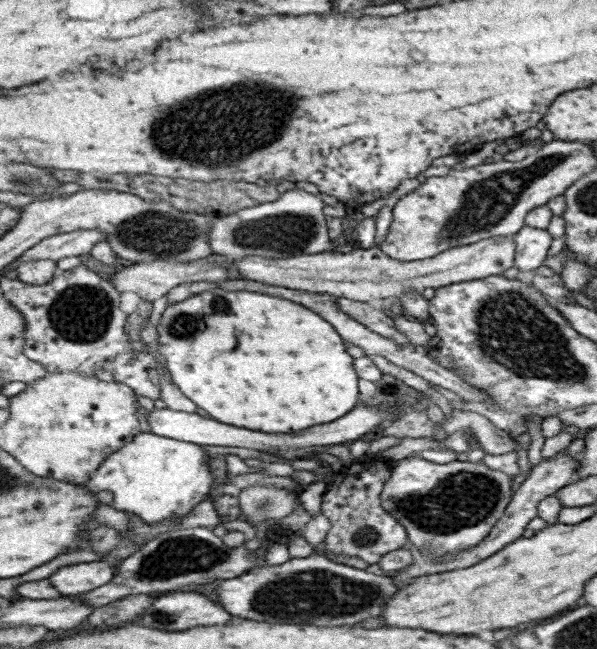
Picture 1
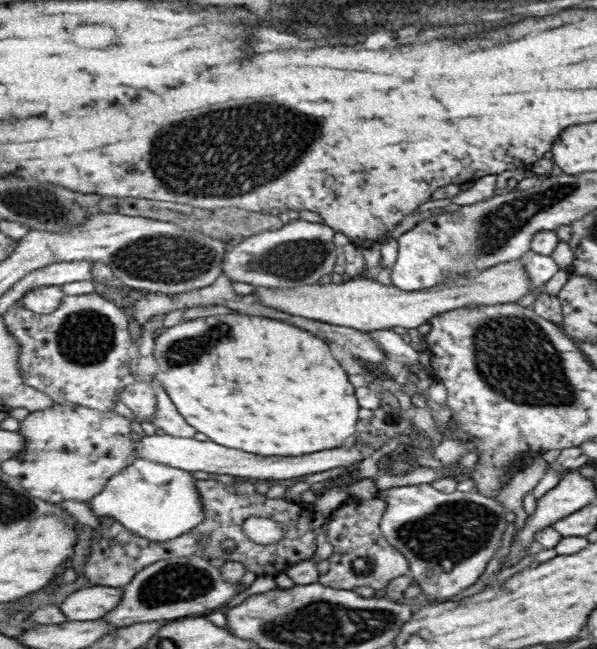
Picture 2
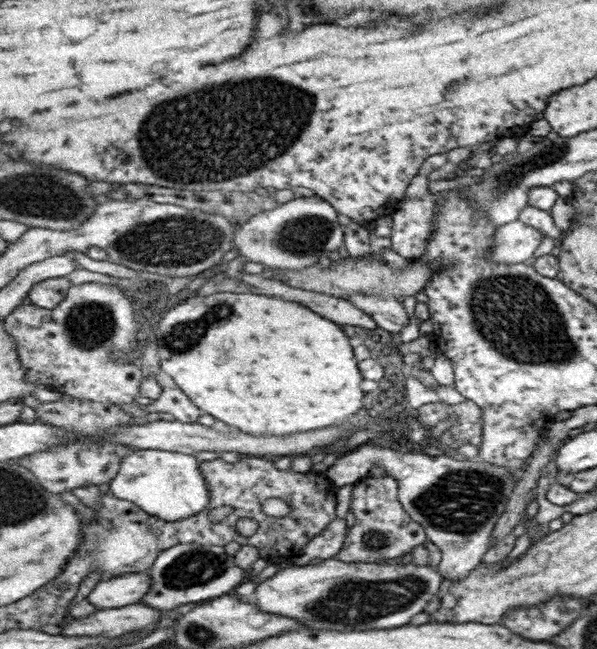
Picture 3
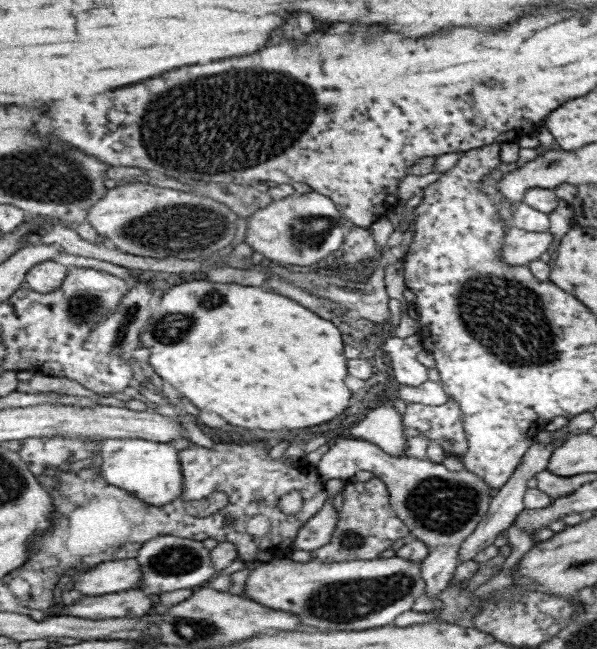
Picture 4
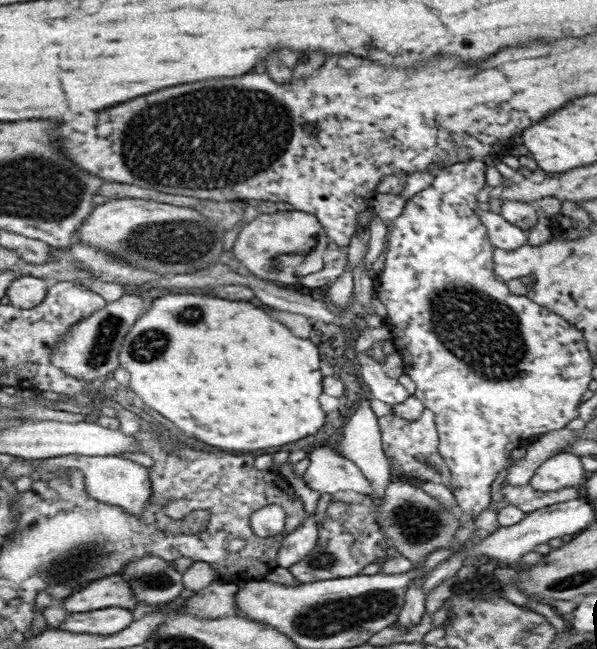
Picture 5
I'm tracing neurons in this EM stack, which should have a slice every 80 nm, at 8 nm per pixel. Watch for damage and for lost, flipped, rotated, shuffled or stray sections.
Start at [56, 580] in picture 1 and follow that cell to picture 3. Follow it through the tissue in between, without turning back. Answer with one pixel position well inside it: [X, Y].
[125, 590]

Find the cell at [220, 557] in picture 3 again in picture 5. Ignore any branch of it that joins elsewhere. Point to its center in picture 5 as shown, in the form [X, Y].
[153, 580]

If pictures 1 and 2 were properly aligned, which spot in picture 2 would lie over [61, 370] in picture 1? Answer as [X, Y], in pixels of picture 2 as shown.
[64, 395]

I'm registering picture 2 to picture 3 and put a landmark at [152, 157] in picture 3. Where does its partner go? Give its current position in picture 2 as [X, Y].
[158, 171]

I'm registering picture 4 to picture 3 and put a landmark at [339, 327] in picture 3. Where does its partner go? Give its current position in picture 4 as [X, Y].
[331, 324]

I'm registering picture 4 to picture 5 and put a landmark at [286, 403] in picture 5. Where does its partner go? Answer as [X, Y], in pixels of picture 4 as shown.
[308, 385]

